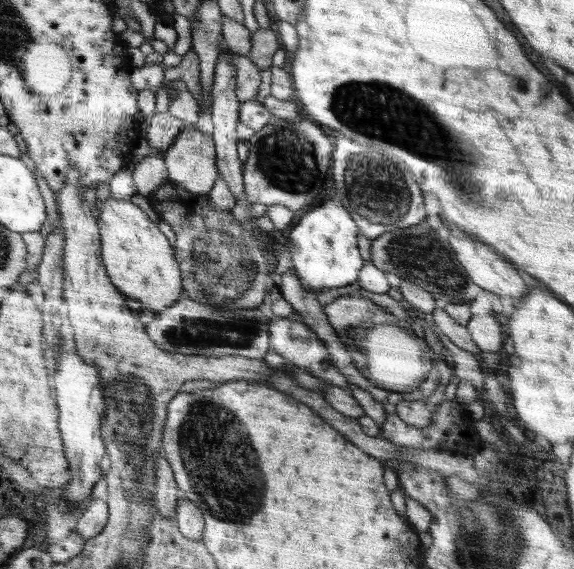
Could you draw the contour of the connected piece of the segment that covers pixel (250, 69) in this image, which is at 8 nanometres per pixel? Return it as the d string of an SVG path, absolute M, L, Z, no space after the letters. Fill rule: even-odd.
M247 55L235 56L232 59L236 67L236 96L240 103L255 100L263 78L262 71Z

